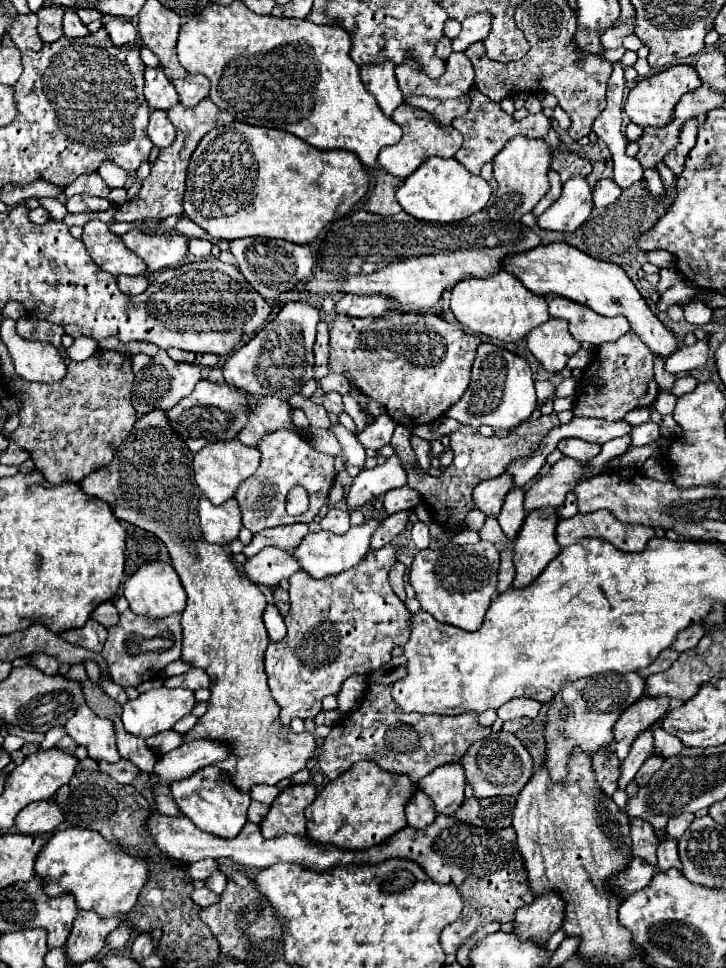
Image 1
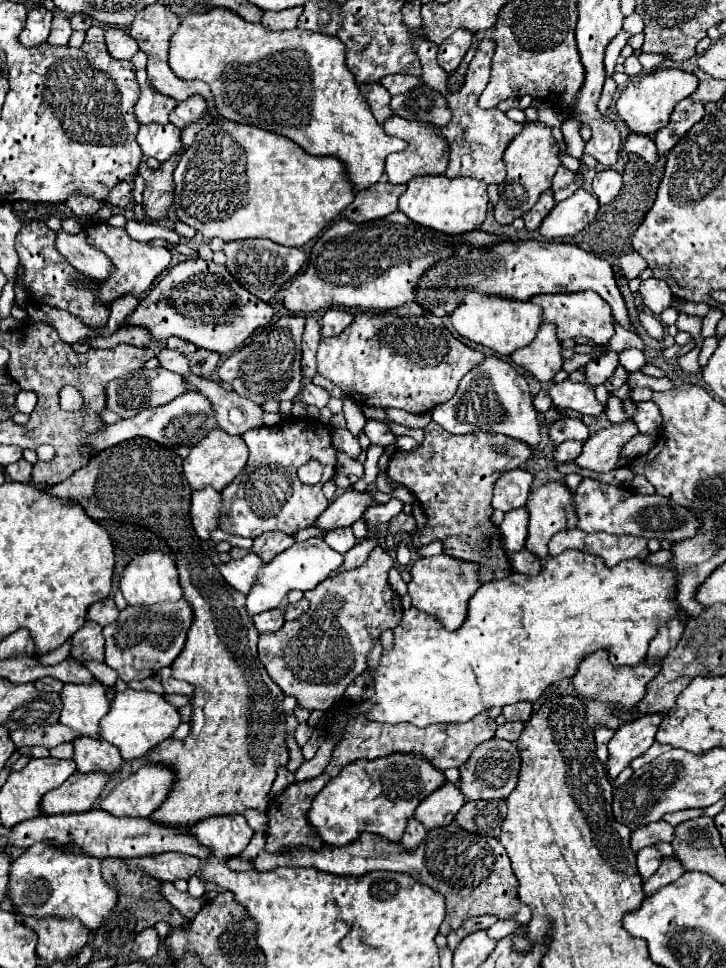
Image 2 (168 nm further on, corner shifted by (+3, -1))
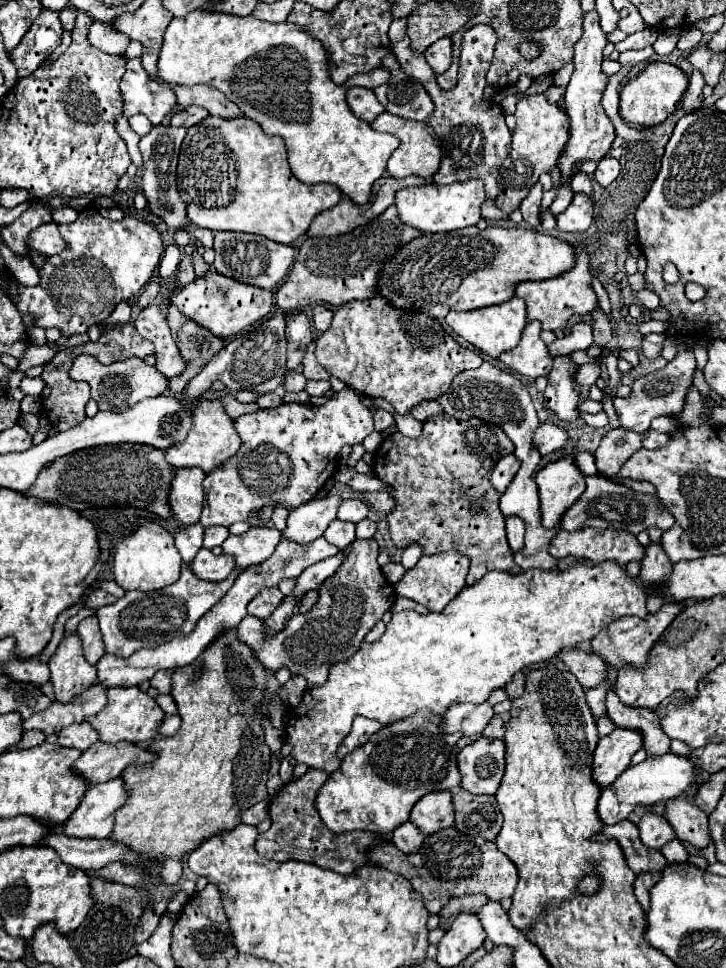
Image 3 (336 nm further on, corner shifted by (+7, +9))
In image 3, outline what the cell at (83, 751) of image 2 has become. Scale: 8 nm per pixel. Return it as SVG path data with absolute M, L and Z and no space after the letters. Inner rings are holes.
M80 722L76 726L68 726L60 732L58 736L58 744L66 746L66 748L78 748L78 750L88 750L92 744L96 744L98 732L88 724L88 722Z

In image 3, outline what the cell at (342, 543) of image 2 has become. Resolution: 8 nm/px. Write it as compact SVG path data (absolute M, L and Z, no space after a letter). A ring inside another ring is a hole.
M334 520L334 522L330 522L330 526L326 528L324 538L326 538L330 544L338 546L340 550L346 550L346 548L356 540L354 524L352 524L352 522L340 522L340 520Z

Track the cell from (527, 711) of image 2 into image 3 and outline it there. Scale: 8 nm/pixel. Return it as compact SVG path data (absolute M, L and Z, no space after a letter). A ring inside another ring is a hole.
M520 671L514 675L512 681L505 688L506 692L508 692L508 698L512 700L512 698L520 696L520 694L522 694L522 690L524 690L524 687L525 674Z

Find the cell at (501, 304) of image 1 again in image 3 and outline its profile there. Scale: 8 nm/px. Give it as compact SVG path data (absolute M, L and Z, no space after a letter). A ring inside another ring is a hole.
M510 298L504 304L496 304L496 306L486 306L486 308L478 308L472 312L450 312L446 316L446 324L458 334L462 336L466 342L470 342L472 346L476 346L480 352L488 354L490 358L498 358L502 352L512 350L522 336L524 326L528 324L526 318L526 304L520 298Z

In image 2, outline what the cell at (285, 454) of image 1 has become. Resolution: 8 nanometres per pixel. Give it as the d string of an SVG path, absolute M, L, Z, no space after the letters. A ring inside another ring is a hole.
M300 418L246 432L242 438L250 448L250 458L244 472L240 472L240 476L236 476L236 480L232 480L222 492L224 508L220 514L220 528L230 534L256 538L268 530L296 534L298 530L312 526L328 506L322 486L334 476L336 448L332 448L332 436L328 430L330 428L316 418ZM310 458L322 462L324 474L318 484L306 486L298 480L296 470Z

